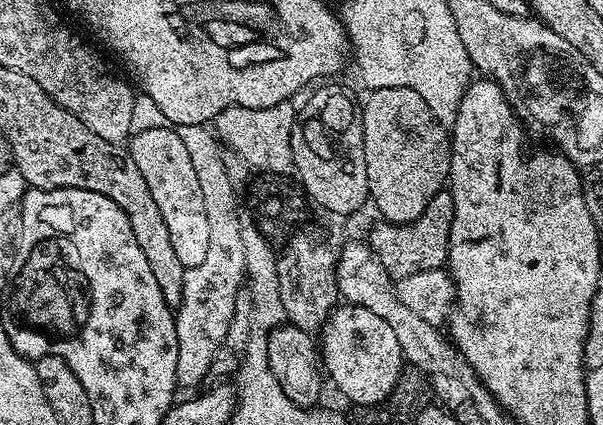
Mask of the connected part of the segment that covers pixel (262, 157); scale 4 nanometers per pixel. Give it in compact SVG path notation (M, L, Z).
M285 101L273 104L271 108L226 106L213 120L214 129L225 143L226 149L228 151L231 149L236 154L227 152L223 156L223 163L229 172L231 182L243 184L248 181L249 173L247 174L247 166L243 162L248 162L253 168L252 171L265 174L290 175L295 170L291 137L294 132L297 110L291 105L290 101Z

